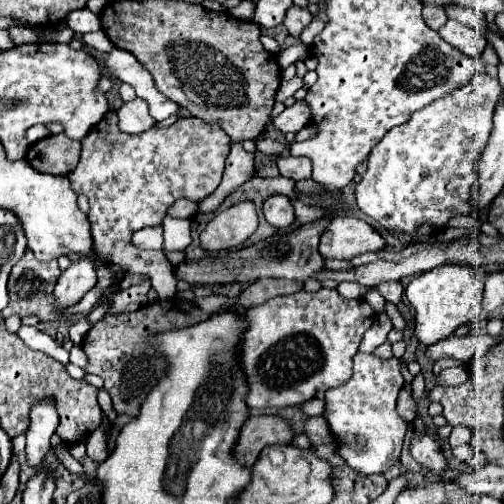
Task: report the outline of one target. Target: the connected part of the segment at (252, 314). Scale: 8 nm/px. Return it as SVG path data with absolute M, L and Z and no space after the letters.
M320 289L316 293L298 291L294 295L274 297L258 307L250 307L244 313L248 323L244 341L238 343L240 365L250 383L248 405L258 409L300 405L308 399L324 399L324 393L332 387L346 383L352 377L352 357L358 353L364 331L376 321L374 309L364 299L342 299L336 289Z

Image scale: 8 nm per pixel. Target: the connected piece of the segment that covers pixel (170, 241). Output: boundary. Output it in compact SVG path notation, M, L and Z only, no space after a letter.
M166 217L162 221L164 227L164 253L168 251L184 251L190 245L190 219Z

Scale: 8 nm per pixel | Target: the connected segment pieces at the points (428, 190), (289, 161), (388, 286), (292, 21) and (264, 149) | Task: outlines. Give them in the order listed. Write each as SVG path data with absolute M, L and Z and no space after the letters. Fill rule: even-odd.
M486 71L476 73L470 85L456 89L450 97L434 101L410 117L410 121L390 129L386 137L370 151L368 171L362 181L356 183L356 203L362 213L378 221L386 229L396 229L416 235L432 235L446 227L446 221L454 215L474 215L474 205L470 205L470 189L476 185L476 163L482 149L490 137L492 115L500 101L502 87L498 77L490 77Z
M282 157L276 161L280 175L292 181L302 181L312 177L312 161L308 157Z
M390 281L380 283L380 285L376 286L379 293L386 299L396 306L400 301L402 301L402 293L403 293L403 285L400 281Z
M292 5L284 17L284 27L288 29L290 35L298 37L302 33L302 29L312 21L312 15L308 9L300 9L296 5Z
M264 138L256 143L257 149L266 155L281 154L285 149L288 149L287 145L280 144L278 141L270 138Z

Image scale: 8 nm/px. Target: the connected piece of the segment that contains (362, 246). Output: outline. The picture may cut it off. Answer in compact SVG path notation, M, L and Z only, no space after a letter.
M332 217L326 231L320 237L318 251L322 257L352 259L366 251L378 251L384 247L380 233L358 217Z

